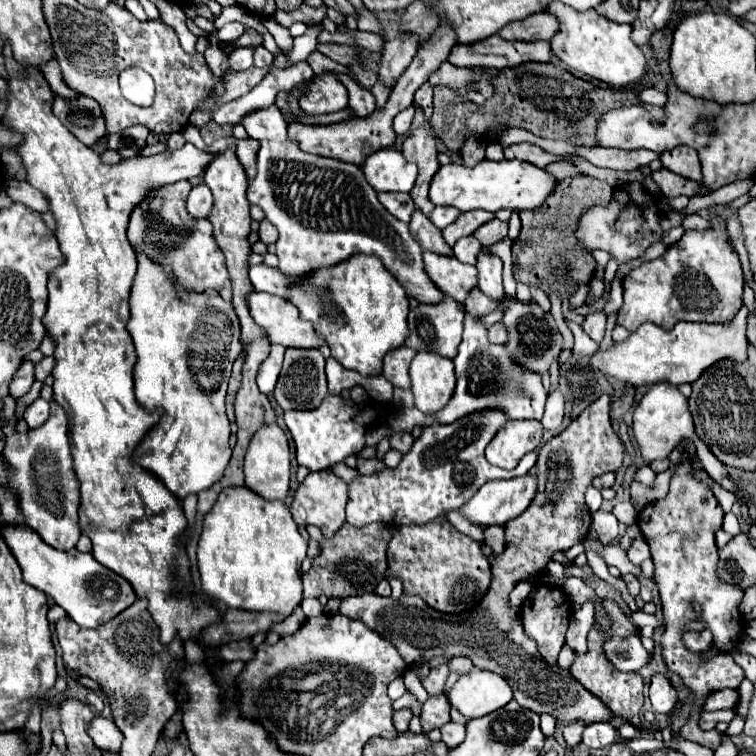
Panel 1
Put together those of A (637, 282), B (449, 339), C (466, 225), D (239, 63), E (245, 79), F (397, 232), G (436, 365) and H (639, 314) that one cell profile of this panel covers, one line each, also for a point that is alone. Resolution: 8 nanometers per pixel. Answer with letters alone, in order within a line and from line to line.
A H
B
C
D
E
F
G

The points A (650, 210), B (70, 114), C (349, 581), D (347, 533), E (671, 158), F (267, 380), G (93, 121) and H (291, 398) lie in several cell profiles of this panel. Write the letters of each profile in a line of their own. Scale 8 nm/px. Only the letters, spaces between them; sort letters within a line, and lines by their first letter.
A
B G
C D
E
F
H

